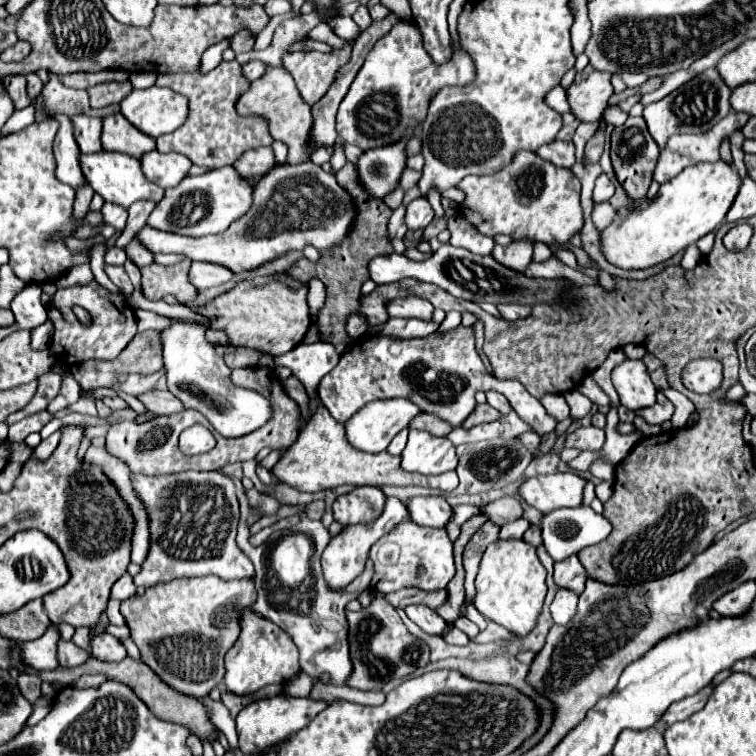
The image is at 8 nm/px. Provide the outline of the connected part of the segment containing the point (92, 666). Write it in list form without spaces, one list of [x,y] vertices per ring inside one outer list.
[[[126,657],[124,661],[120,663],[104,663],[104,661],[98,661],[98,659],[88,659],[84,665],[78,665],[78,667],[70,667],[70,669],[64,669],[64,667],[58,667],[54,671],[46,671],[46,673],[36,673],[36,675],[42,675],[42,681],[76,681],[80,675],[84,673],[104,673],[108,679],[116,679],[116,681],[122,681],[126,683],[128,687],[132,687],[136,691],[136,695],[150,707],[150,711],[164,719],[164,721],[174,721],[174,723],[182,723],[186,727],[190,727],[192,735],[196,737],[206,737],[208,741],[214,741],[216,735],[214,735],[214,725],[210,723],[208,719],[208,711],[206,707],[196,701],[194,697],[188,697],[188,695],[182,695],[178,691],[174,691],[172,687],[168,687],[146,663],[136,663],[134,659]]]

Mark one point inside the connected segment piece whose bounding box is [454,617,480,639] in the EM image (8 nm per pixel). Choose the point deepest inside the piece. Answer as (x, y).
(462, 623)

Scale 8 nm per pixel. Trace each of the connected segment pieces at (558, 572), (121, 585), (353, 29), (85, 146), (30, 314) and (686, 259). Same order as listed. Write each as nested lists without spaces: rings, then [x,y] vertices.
[[[572,555],[560,563],[554,563],[554,581],[558,587],[570,589],[580,595],[586,583],[586,569],[580,565],[580,559]]]
[[[128,573],[122,575],[122,577],[114,583],[114,587],[112,587],[112,597],[114,597],[114,599],[120,599],[120,601],[132,597],[134,593],[136,593],[136,585],[134,585],[132,575],[128,575]]]
[[[350,16],[332,18],[327,23],[336,35],[345,40],[357,39],[361,33]]]
[[[72,117],[74,123],[74,135],[76,143],[80,145],[82,153],[100,153],[102,151],[102,141],[100,141],[100,129],[102,129],[102,119],[96,117]]]
[[[26,285],[12,301],[10,309],[16,317],[16,327],[18,329],[28,329],[32,331],[34,327],[42,325],[48,319],[48,313],[40,301],[42,289],[38,285]]]
[[[692,245],[692,247],[688,247],[688,249],[684,251],[684,257],[682,257],[680,267],[684,267],[684,269],[694,269],[694,267],[698,265],[698,261],[700,261],[700,251],[698,251],[696,245]]]

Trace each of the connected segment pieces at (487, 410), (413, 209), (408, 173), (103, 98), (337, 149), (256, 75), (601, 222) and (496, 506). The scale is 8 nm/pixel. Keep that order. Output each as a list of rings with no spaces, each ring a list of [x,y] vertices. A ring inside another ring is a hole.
[[[482,403],[482,405],[478,405],[478,407],[468,415],[468,419],[466,419],[462,425],[468,429],[468,427],[474,427],[474,425],[478,425],[478,423],[496,421],[498,417],[500,417],[500,411],[494,411],[488,403]]]
[[[426,197],[414,199],[414,201],[408,205],[408,209],[406,209],[406,225],[408,225],[408,229],[412,229],[412,231],[426,229],[432,219],[434,219],[434,209],[432,209],[432,205],[428,203]]]
[[[406,169],[404,173],[402,173],[402,177],[400,177],[400,187],[406,191],[406,189],[410,189],[410,187],[414,187],[416,183],[418,183],[418,179],[420,179],[420,173],[418,171],[412,171],[412,169]]]
[[[110,81],[110,83],[100,83],[88,89],[90,95],[90,105],[92,107],[108,107],[114,103],[120,103],[124,97],[130,95],[132,91],[132,83],[130,81]]]
[[[336,141],[334,143],[334,153],[332,153],[332,159],[330,159],[330,163],[332,163],[332,171],[336,173],[344,163],[346,163],[346,155],[344,155],[344,143],[342,141]]]
[[[250,61],[250,63],[246,63],[244,65],[244,75],[250,79],[250,81],[256,81],[256,79],[260,79],[264,73],[266,73],[266,69],[268,69],[268,65],[266,63],[262,63],[262,61]]]
[[[600,203],[600,205],[594,205],[594,211],[592,211],[592,221],[596,225],[598,231],[606,229],[612,221],[616,219],[616,211],[612,209],[610,203]]]
[[[502,497],[498,501],[488,503],[482,509],[482,515],[488,517],[490,521],[494,521],[496,525],[504,525],[508,521],[518,519],[522,515],[522,507],[520,507],[518,497]]]

